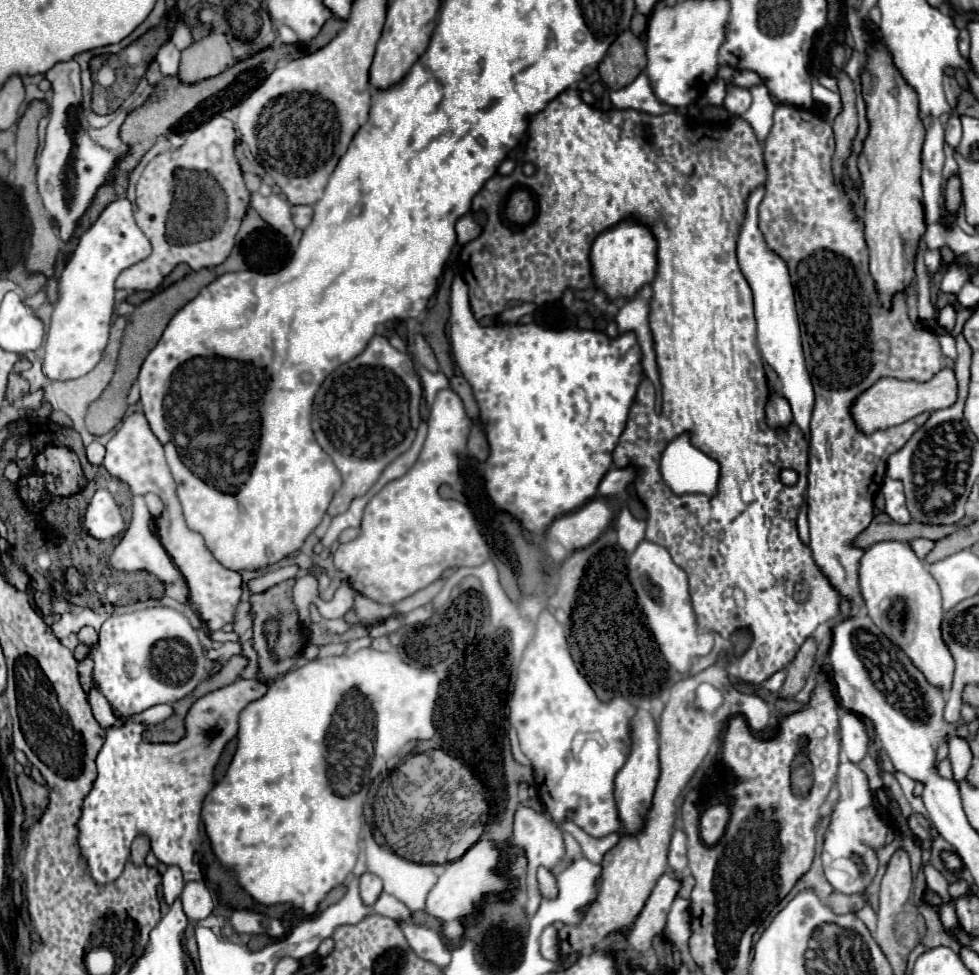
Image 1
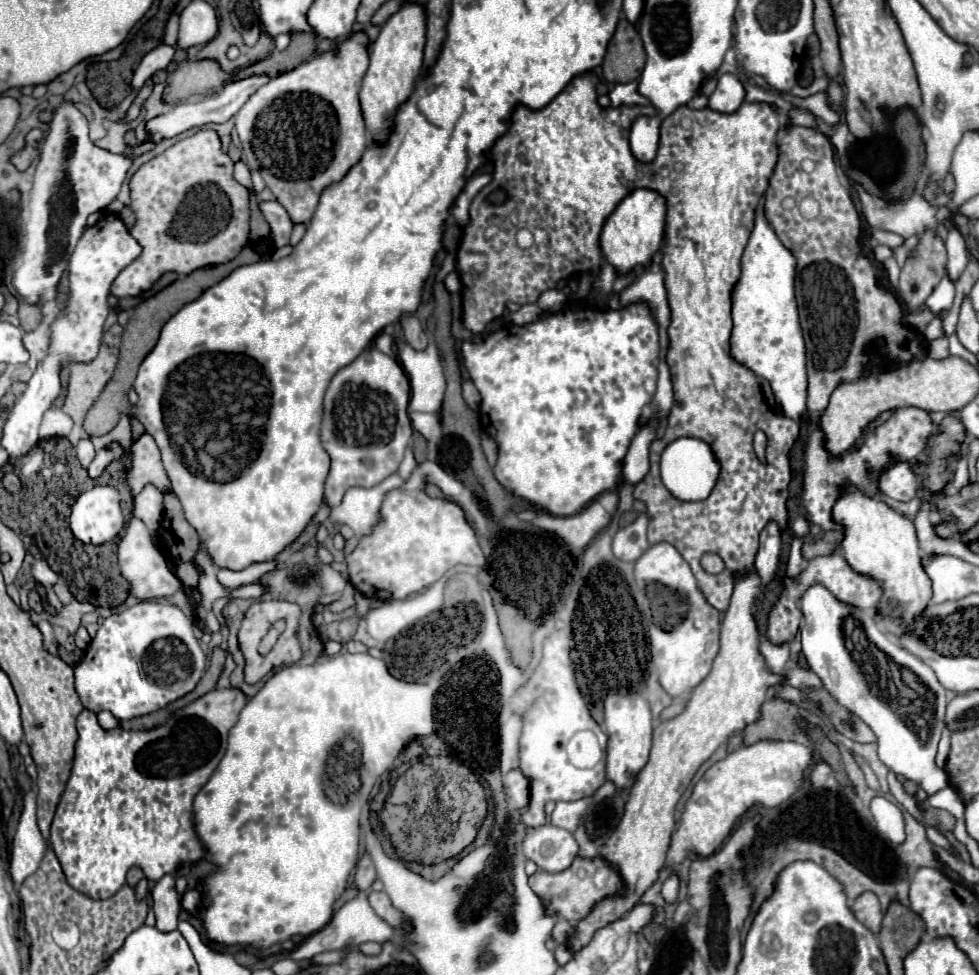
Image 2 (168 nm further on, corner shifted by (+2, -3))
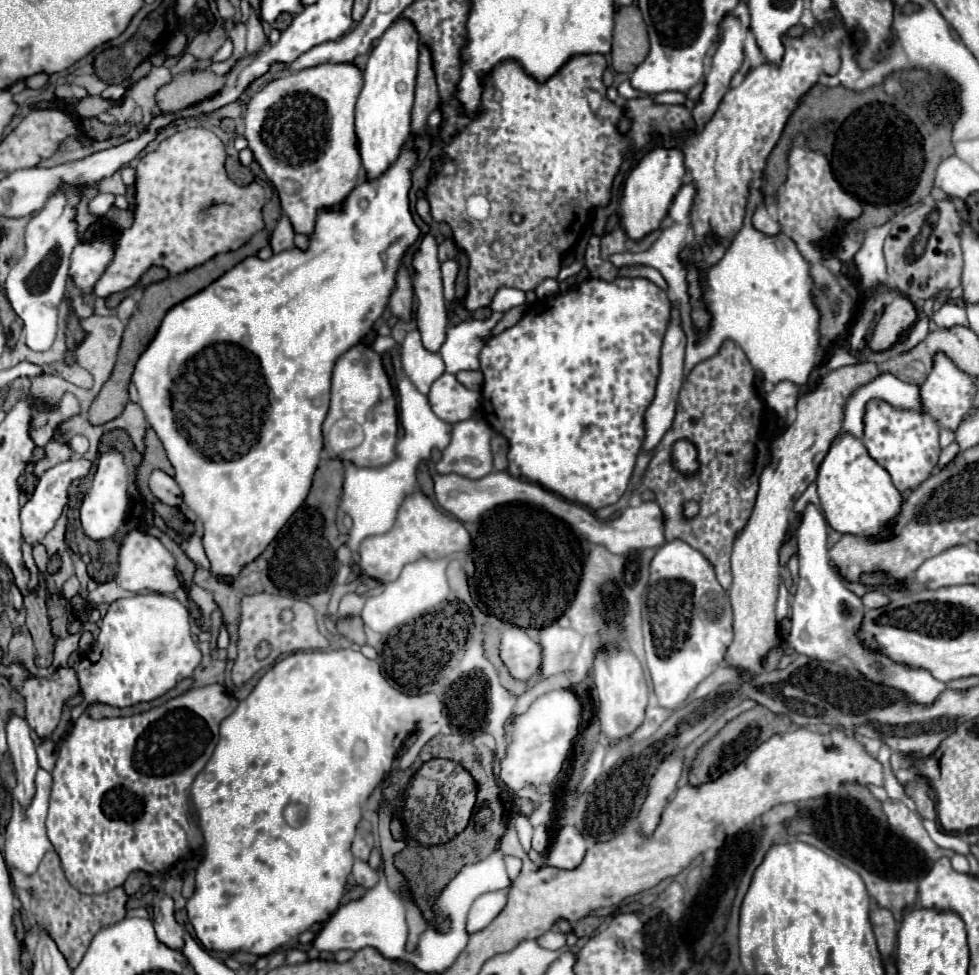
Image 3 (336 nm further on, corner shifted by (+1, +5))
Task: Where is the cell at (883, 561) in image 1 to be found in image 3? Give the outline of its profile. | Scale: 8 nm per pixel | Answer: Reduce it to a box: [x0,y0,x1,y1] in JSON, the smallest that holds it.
[815,432,903,540]

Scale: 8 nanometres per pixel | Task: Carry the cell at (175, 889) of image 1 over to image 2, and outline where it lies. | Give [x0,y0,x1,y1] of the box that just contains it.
[152,874,180,932]

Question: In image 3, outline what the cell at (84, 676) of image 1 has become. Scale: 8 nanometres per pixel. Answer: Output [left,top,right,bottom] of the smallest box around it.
[47,684,237,894]

